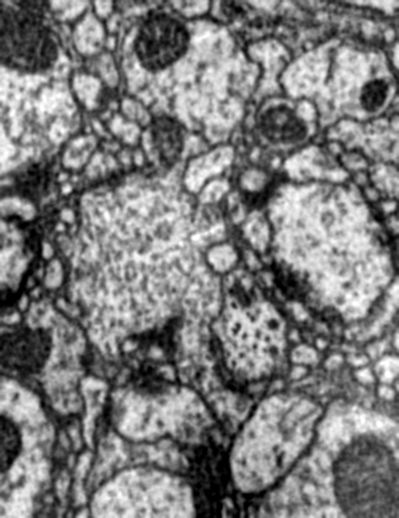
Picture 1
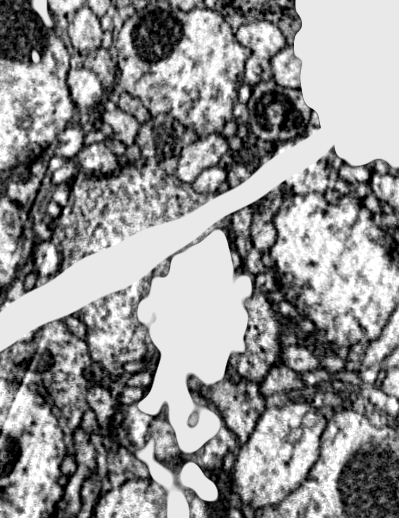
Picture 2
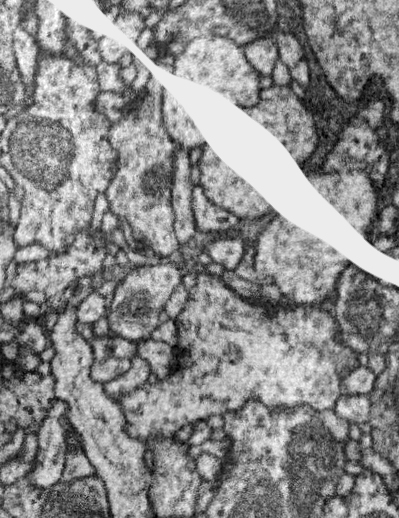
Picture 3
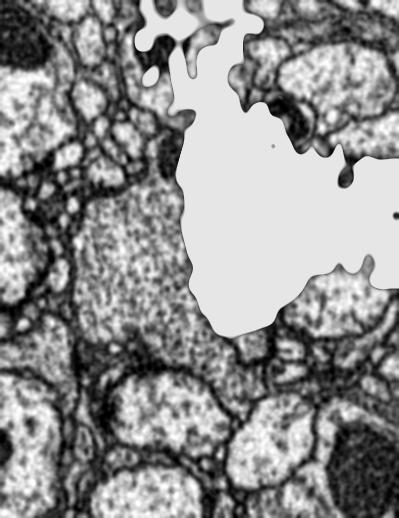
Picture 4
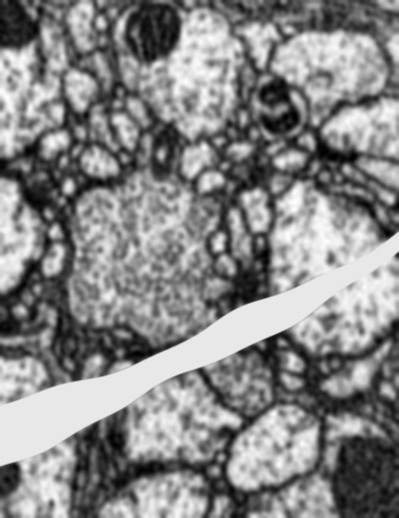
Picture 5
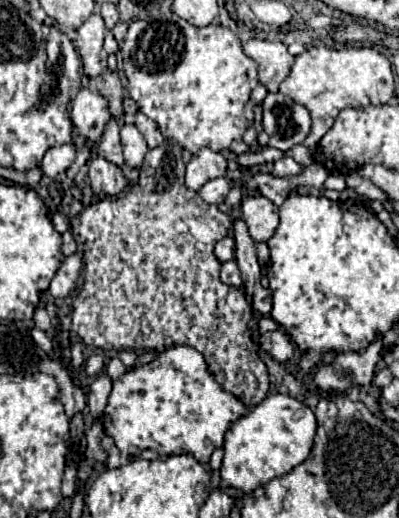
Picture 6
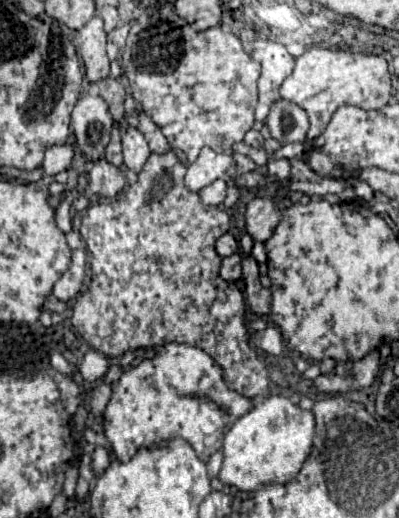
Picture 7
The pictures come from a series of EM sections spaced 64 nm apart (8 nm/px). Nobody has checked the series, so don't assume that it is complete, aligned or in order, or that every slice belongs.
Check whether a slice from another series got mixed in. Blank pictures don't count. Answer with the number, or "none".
3

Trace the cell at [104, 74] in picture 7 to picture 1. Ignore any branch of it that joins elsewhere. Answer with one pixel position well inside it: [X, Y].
[89, 38]

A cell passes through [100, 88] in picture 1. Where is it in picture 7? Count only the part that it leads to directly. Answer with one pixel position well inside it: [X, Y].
[92, 122]

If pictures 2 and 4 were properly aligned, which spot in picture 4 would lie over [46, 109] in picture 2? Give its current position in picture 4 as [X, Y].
[52, 119]

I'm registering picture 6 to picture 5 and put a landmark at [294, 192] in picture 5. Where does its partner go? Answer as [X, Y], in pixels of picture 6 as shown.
[297, 198]

